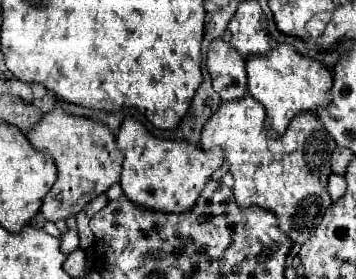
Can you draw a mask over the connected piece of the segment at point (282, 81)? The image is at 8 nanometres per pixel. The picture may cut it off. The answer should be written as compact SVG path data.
M278 45L264 57L252 57L252 61L246 61L246 71L250 95L266 107L266 131L272 139L282 137L298 113L314 113L332 101L332 73L322 63L296 53L292 45Z

